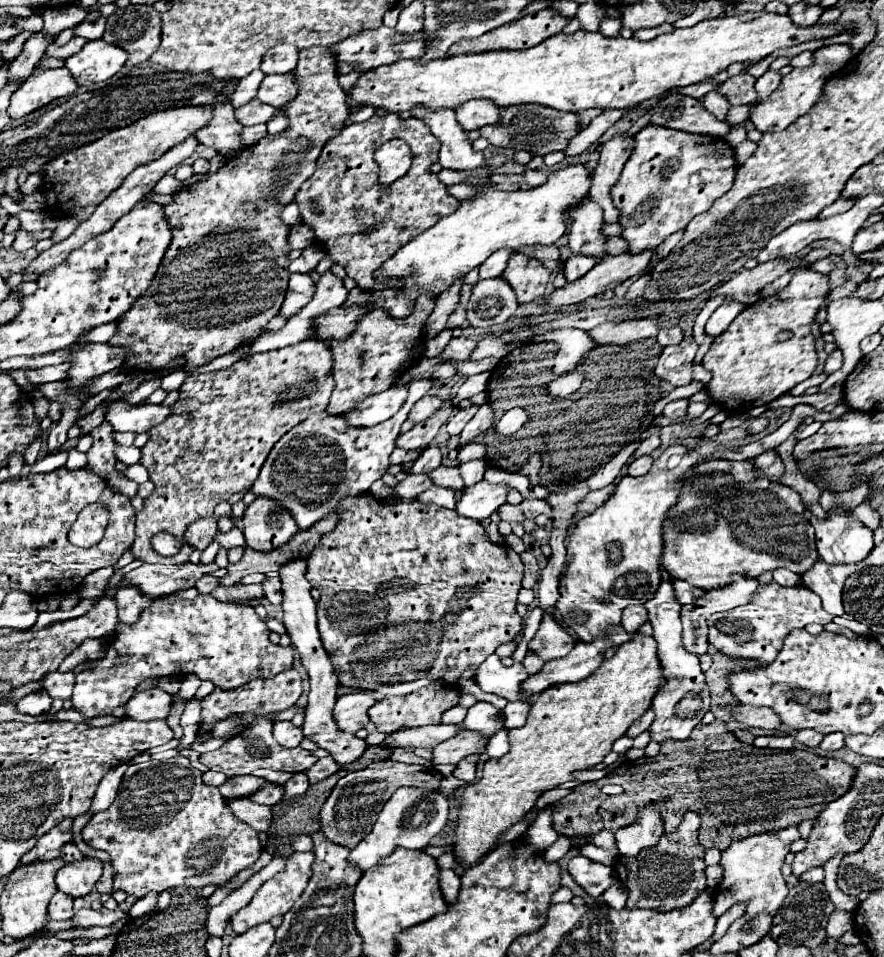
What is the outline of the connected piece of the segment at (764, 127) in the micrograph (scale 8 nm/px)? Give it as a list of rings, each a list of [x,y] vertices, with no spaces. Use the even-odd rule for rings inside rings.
[[[830,44],[814,50],[814,64],[808,68],[794,68],[788,76],[782,76],[782,84],[776,94],[768,96],[764,102],[754,102],[750,110],[750,122],[760,132],[780,132],[788,124],[792,124],[800,114],[806,114],[814,102],[824,94],[824,86],[836,70],[840,70],[852,58],[850,44]]]

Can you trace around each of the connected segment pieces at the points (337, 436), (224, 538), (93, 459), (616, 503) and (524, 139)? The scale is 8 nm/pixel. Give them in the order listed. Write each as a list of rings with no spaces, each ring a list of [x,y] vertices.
[[[431,378],[409,383],[404,406],[390,420],[370,428],[354,428],[346,422],[346,416],[330,412],[320,412],[306,418],[274,444],[250,492],[276,500],[290,512],[300,530],[308,530],[320,518],[334,512],[342,498],[360,496],[382,478],[390,466],[388,458],[396,446],[402,422],[431,386]]]
[[[232,528],[230,532],[218,532],[216,536],[214,536],[214,542],[218,542],[218,544],[222,544],[226,550],[228,548],[234,548],[234,546],[244,546],[244,536],[242,536],[242,530],[240,528]]]
[[[102,422],[100,426],[96,426],[92,432],[92,448],[86,452],[88,456],[88,464],[86,468],[100,476],[108,488],[112,488],[114,492],[120,492],[128,498],[134,498],[136,496],[136,490],[138,490],[138,484],[130,478],[126,478],[124,474],[120,474],[114,464],[116,464],[116,440],[114,440],[114,428],[108,424],[108,422]]]
[[[674,444],[666,448],[660,454],[660,458],[654,460],[650,472],[646,472],[640,478],[624,476],[616,486],[614,494],[600,508],[576,522],[572,534],[566,540],[566,566],[558,582],[560,598],[556,608],[562,614],[562,620],[568,624],[568,628],[576,632],[578,640],[590,644],[596,638],[608,638],[608,630],[620,624],[620,616],[626,606],[644,604],[656,594],[660,584],[658,560],[662,550],[662,520],[666,518],[666,510],[676,504],[680,480],[684,478],[686,470],[698,462],[700,458],[696,450],[688,450],[686,446]]]
[[[516,106],[516,108],[506,108],[504,118],[498,124],[484,126],[478,132],[492,146],[530,150],[532,154],[544,156],[554,150],[564,150],[568,146],[568,140],[578,134],[578,122],[576,114],[560,114],[560,110],[548,110],[546,106]]]

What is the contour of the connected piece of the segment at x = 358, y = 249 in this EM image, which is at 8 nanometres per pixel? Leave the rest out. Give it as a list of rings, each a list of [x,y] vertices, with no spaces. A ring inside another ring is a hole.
[[[386,114],[382,118],[372,116],[366,122],[344,126],[338,136],[328,140],[318,156],[314,174],[296,192],[294,200],[300,208],[302,222],[314,230],[316,244],[346,270],[360,290],[372,290],[376,284],[394,286],[398,282],[396,278],[378,282],[374,272],[422,230],[428,230],[438,220],[458,210],[460,202],[448,192],[448,186],[430,172],[430,166],[438,162],[438,150],[438,138],[432,136],[420,120],[402,120],[398,114]],[[394,138],[402,138],[412,148],[412,166],[396,182],[380,184],[374,152],[382,142]],[[312,198],[320,202],[320,214],[310,210]]]

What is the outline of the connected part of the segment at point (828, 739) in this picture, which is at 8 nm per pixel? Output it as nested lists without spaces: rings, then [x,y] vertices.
[[[828,734],[820,742],[820,748],[824,748],[824,750],[838,750],[842,746],[844,746],[844,736],[842,734]]]

